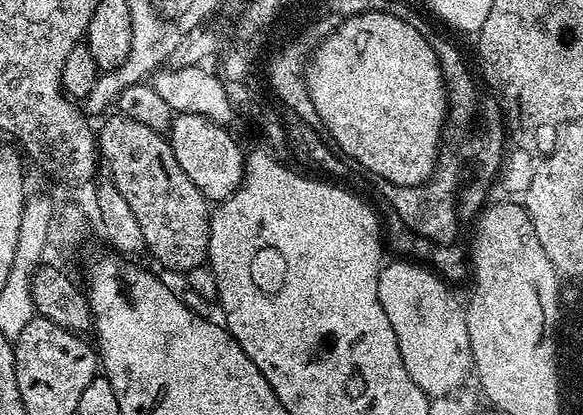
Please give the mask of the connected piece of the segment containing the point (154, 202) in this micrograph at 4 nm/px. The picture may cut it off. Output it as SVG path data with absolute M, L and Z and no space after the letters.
M114 115L103 126L98 126L97 140L99 142L99 155L105 162L105 169L109 172L109 180L121 191L125 203L133 210L133 216L137 218L137 224L141 226L141 235L145 235L147 253L155 256L159 265L172 269L175 273L187 273L190 269L201 266L207 260L207 248L209 247L209 227L211 226L212 210L209 202L197 187L193 187L189 175L181 171L181 163L171 150L170 140L164 134L158 133L136 119Z

